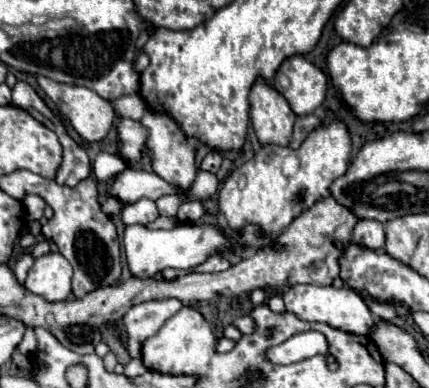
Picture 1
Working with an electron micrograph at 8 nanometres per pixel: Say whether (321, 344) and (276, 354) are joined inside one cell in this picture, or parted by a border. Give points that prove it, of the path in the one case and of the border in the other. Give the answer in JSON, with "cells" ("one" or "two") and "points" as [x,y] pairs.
{"cells":"one","points":[[280,355]]}

